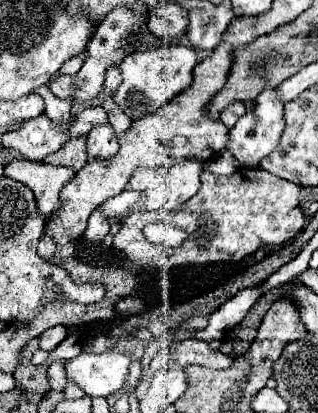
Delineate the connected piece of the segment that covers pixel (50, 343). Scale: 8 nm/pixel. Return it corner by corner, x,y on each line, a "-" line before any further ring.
54,326
40,336
40,348
54,350
62,340
64,340
64,326

